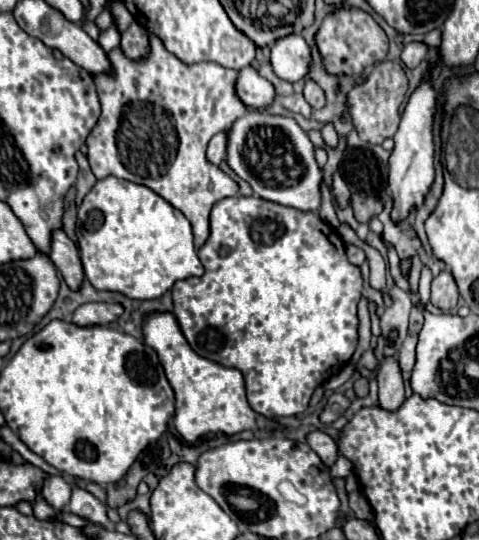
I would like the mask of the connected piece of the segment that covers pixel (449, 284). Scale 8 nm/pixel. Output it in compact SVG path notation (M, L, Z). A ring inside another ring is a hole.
M441 270L431 282L431 304L443 312L457 308L459 290L451 270Z

